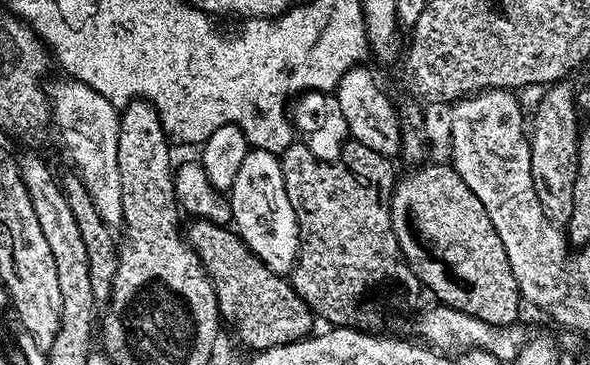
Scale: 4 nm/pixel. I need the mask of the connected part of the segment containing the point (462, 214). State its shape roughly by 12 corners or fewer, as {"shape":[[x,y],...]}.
{"shape":[[449,163],[394,185],[423,289],[493,326],[519,319],[508,254]]}

